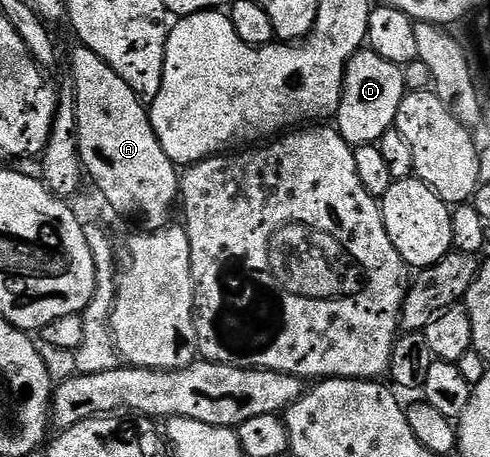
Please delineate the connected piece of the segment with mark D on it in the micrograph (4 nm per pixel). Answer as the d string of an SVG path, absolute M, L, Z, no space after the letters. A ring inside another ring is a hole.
M362 49L349 58L349 64L345 70L345 84L341 94L341 104L335 116L335 126L342 137L354 148L380 144L383 133L394 130L399 105L405 100L406 94L404 70L398 64L379 57L371 49Z

